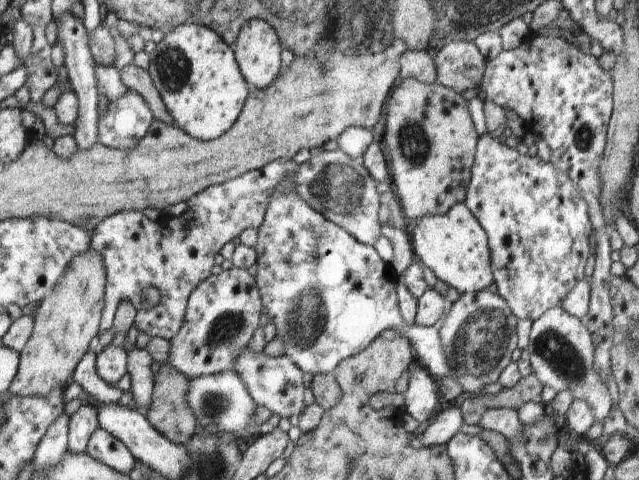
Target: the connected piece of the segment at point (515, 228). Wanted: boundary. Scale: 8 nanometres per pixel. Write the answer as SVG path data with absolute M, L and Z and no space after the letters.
M483 134L478 138L475 158L471 169L471 178L466 188L464 205L471 211L482 229L486 232L489 252L491 255L491 268L493 273L493 281L496 282L498 294L506 300L510 311L516 315L518 319L538 319L543 313L546 313L550 308L560 306L564 296L578 283L580 280L586 279L584 276L584 266L586 259L590 255L588 241L592 235L593 229L587 214L586 202L582 199L577 185L568 177L568 174L558 172L553 163L544 162L538 156L530 157L524 151L519 152L516 149L508 147L505 143L501 143L497 138L491 137L488 134Z

